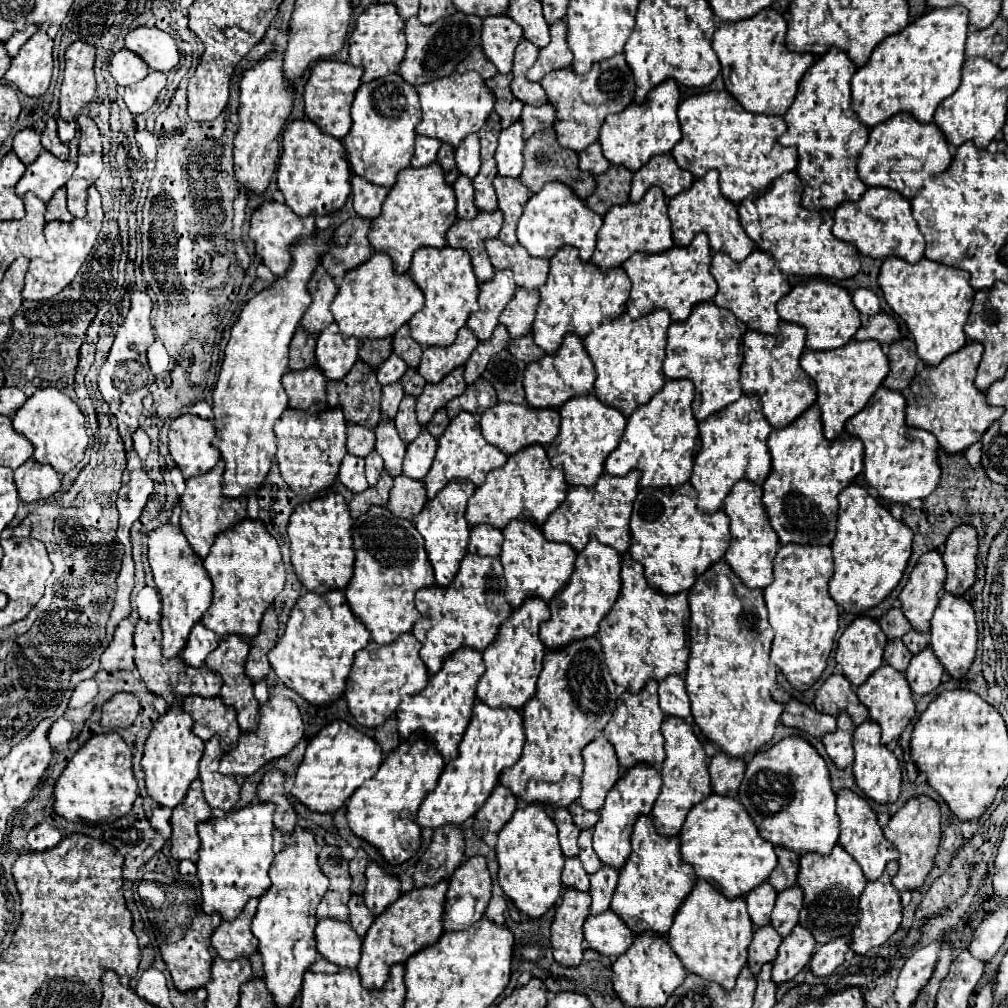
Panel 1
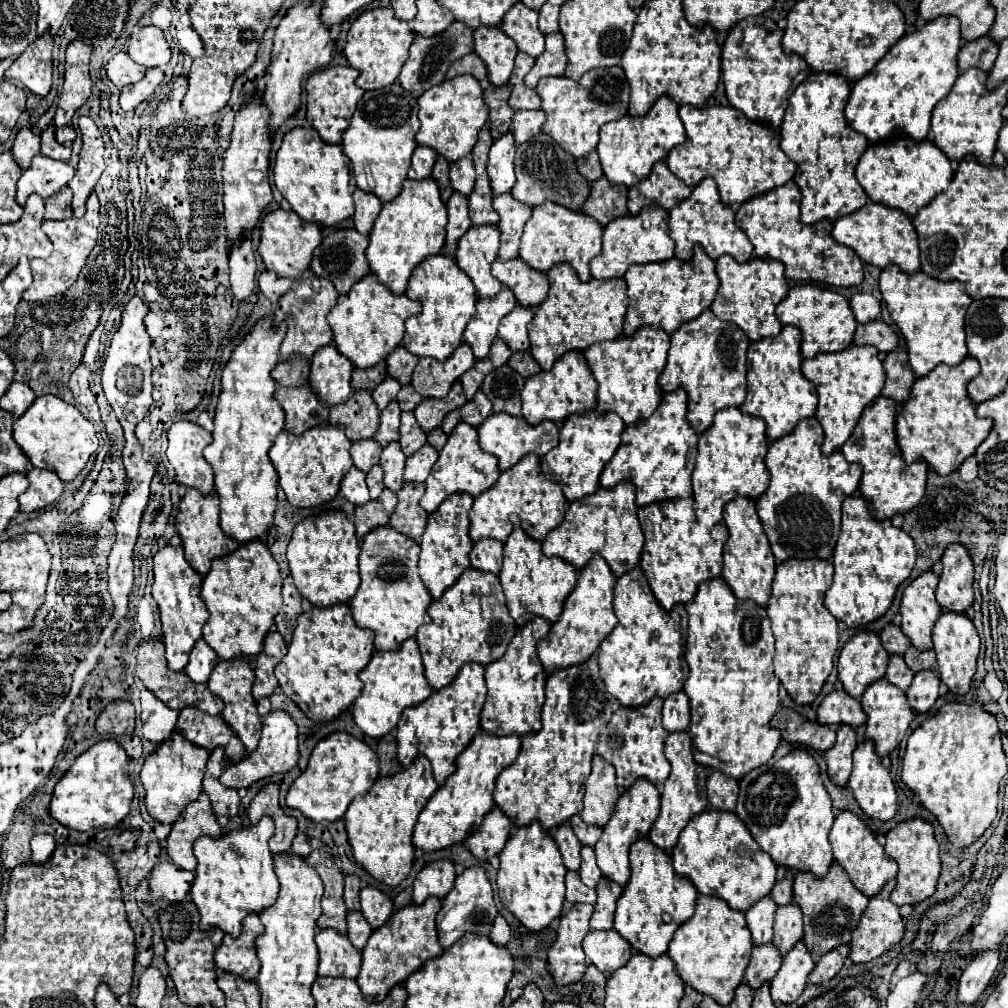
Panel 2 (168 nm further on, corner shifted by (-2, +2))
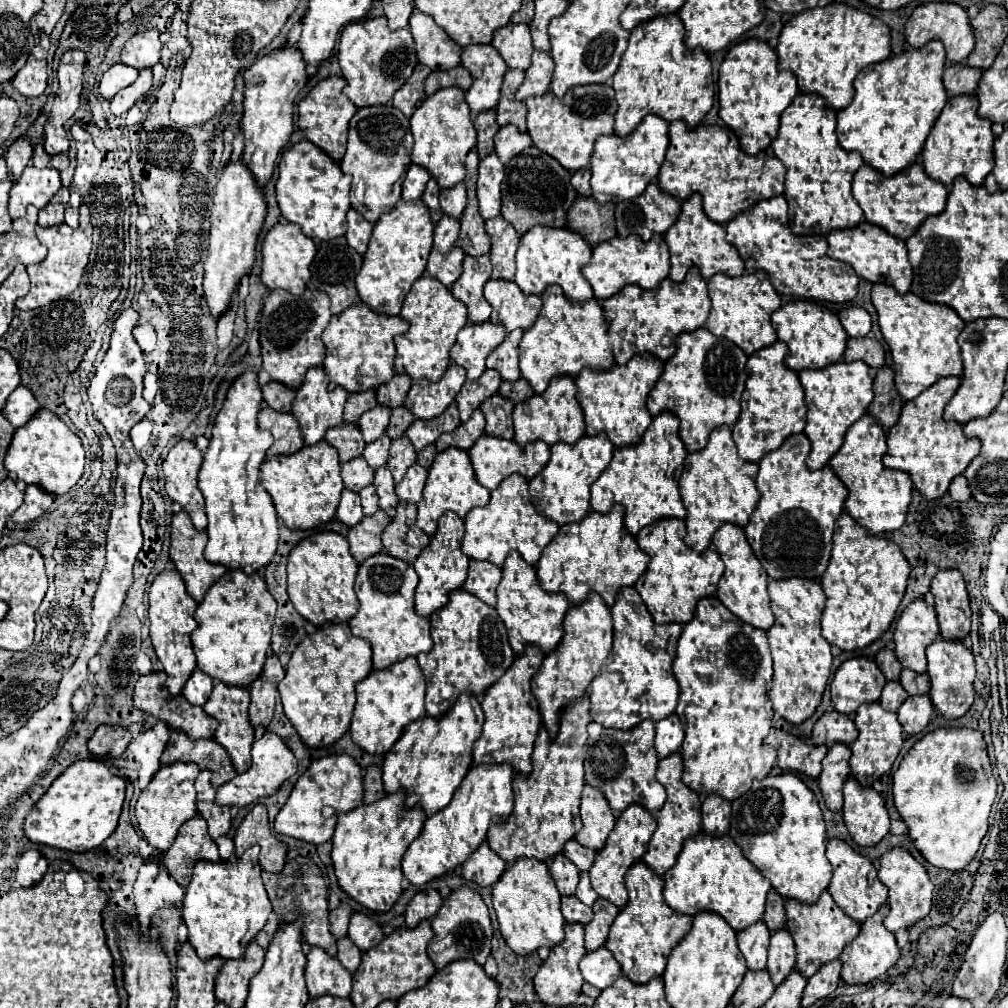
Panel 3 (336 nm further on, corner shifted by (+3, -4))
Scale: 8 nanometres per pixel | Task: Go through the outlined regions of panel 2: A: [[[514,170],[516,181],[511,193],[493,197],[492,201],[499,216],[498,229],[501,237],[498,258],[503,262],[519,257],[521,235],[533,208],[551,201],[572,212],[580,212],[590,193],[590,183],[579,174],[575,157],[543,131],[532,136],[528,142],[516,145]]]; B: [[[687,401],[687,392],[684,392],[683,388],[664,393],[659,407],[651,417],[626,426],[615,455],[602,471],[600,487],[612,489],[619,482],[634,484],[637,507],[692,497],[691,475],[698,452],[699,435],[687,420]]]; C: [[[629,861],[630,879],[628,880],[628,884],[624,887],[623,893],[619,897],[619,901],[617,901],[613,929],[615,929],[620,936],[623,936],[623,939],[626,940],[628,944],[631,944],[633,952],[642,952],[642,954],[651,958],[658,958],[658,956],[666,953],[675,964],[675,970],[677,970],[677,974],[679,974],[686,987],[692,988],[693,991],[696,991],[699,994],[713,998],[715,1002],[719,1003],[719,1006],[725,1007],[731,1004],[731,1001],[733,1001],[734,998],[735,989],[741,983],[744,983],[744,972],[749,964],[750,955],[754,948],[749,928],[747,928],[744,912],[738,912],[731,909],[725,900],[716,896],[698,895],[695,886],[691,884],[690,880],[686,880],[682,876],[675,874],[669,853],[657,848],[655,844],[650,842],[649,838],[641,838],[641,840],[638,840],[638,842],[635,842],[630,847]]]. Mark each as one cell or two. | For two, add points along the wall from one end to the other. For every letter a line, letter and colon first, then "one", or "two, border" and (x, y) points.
A: two, border (509, 193), (521, 202), (532, 208)
B: one
C: two, border (698, 895), (692, 915), (674, 932), (668, 942), (666, 953)

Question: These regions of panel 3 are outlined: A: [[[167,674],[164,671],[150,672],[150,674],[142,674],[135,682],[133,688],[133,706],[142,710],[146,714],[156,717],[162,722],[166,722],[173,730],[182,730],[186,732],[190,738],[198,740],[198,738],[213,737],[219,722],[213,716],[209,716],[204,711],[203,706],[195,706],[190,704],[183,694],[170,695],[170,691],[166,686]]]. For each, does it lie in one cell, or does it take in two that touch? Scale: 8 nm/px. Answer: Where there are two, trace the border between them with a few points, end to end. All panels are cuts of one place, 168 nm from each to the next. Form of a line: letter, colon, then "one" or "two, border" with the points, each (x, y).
A: one

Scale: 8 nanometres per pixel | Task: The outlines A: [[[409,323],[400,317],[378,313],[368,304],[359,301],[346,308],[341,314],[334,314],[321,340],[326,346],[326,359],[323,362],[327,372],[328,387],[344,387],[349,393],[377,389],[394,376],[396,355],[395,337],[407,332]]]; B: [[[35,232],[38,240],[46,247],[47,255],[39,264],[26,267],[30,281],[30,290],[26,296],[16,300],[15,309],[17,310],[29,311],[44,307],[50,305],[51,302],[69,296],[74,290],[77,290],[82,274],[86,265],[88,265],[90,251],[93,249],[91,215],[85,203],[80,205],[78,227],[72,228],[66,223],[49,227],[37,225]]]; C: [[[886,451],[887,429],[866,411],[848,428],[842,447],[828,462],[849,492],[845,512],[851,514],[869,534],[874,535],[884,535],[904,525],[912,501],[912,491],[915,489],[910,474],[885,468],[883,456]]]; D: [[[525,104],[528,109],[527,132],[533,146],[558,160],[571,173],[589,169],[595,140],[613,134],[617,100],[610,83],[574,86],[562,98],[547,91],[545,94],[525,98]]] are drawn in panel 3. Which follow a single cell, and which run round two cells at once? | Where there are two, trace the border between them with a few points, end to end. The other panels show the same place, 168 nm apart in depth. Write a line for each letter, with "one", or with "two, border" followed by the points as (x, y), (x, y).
A: one
B: one
C: one
D: one

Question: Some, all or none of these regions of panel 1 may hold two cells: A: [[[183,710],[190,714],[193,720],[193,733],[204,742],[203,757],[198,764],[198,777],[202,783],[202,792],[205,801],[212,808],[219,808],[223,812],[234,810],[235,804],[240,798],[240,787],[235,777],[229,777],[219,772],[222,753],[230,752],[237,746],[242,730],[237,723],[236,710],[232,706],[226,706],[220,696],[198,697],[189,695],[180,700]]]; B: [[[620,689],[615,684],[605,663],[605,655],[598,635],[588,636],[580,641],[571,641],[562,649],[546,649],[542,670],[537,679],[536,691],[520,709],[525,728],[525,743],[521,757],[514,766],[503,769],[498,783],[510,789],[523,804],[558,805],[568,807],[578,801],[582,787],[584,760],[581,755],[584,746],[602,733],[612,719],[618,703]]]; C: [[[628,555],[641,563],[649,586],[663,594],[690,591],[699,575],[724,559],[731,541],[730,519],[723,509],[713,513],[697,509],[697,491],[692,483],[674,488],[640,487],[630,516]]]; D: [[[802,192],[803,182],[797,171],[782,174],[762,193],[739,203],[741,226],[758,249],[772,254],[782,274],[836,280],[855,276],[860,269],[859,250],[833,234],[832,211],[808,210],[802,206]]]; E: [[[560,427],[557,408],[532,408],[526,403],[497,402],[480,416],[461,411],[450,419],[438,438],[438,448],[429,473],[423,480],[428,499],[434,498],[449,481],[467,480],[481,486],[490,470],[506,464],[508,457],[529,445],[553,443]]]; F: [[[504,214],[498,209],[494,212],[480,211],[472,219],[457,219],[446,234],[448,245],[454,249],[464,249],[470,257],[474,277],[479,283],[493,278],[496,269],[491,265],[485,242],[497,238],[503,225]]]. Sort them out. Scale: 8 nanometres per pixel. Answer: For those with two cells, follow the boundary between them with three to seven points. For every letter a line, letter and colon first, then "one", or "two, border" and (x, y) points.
A: two, border (204, 743), (215, 734), (219, 739), (222, 752)
B: one
C: one
D: one
E: two, border (478, 416), (477, 419), (482, 436), (508, 456)
F: one

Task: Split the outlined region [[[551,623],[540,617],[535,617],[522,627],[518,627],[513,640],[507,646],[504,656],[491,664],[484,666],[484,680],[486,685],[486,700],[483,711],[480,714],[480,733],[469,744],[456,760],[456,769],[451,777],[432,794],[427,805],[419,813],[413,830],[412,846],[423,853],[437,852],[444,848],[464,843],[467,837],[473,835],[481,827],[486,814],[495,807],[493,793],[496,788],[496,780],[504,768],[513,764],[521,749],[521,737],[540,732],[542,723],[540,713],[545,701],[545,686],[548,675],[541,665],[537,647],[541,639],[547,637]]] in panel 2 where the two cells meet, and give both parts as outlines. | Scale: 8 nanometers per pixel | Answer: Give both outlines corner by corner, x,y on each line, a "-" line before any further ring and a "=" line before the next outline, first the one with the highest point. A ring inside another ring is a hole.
535,617
522,627
518,627
504,656
484,666
486,700
480,714
480,731
499,737
523,737
532,732
540,732
540,713
545,701
548,675
539,661
537,647
539,641
547,637
551,625
548,620
=
485,731
475,735
469,747
457,757
454,774
432,794
419,813
413,830
413,849
423,853
437,852
464,843
477,832
486,814
495,807
493,793
497,778
517,759
521,744
521,737
517,735
499,737

